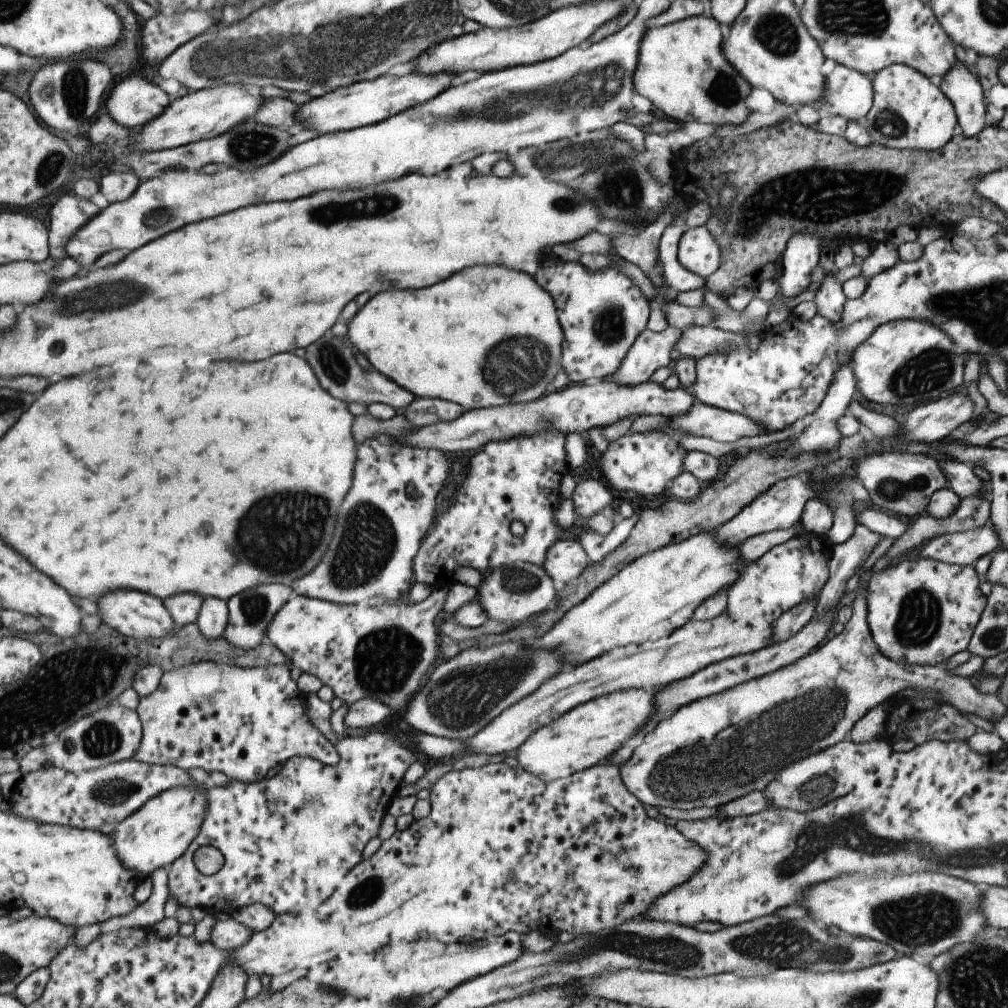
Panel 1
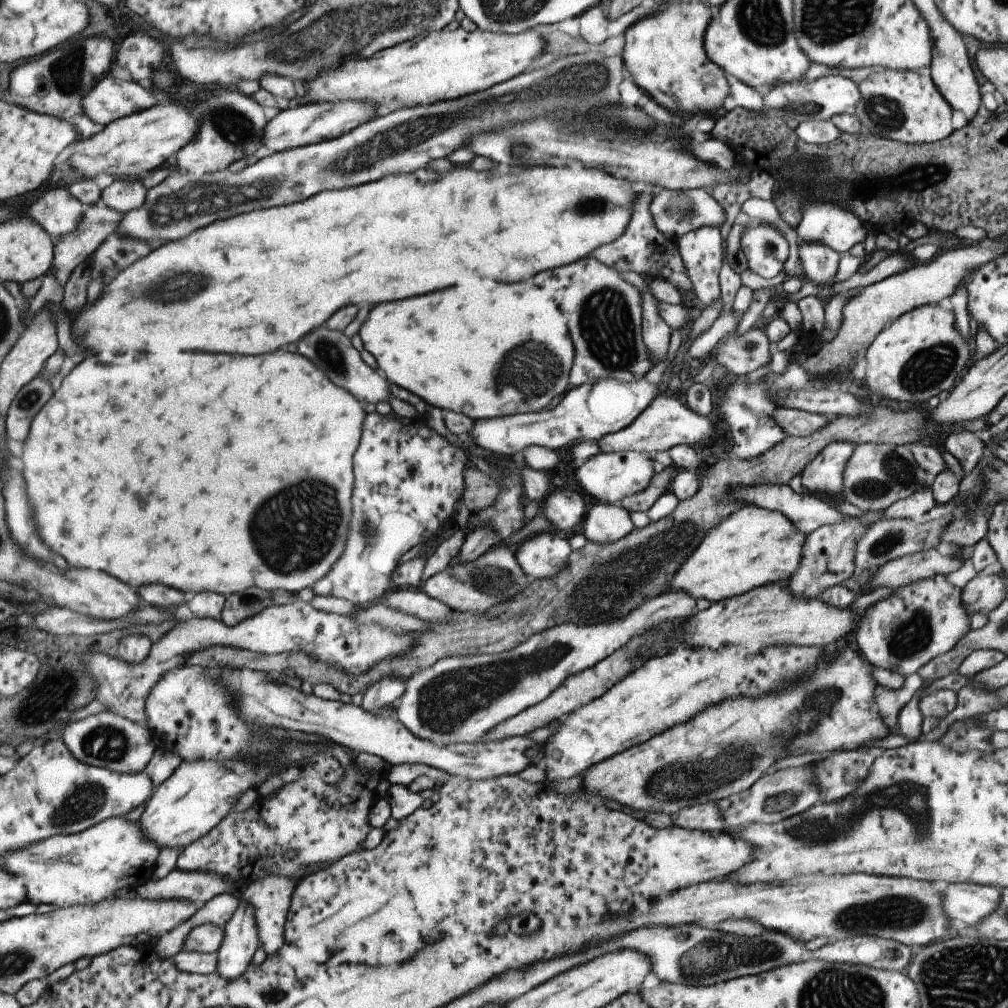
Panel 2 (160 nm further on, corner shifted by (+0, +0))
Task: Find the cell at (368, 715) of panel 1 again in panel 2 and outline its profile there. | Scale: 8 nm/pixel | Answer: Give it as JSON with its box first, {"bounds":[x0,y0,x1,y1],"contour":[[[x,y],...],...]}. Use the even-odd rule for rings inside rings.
{"bounds":[360,675,405,712],"contour":[[[383,675],[365,690],[360,707],[375,712],[385,705],[394,704],[404,691],[405,682],[397,675]]]}

